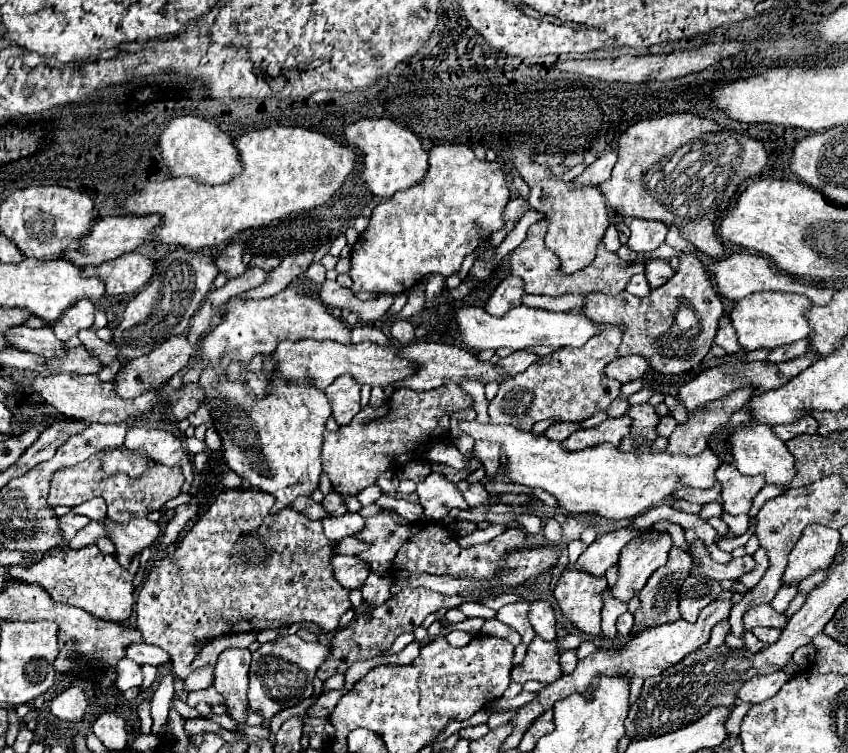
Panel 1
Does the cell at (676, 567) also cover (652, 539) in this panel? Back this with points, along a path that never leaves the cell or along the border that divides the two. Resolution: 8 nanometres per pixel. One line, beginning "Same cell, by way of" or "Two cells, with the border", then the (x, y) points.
Two cells, with the border (639, 594), (648, 582), (648, 579), (653, 576), (654, 571), (665, 566), (670, 549), (673, 547)

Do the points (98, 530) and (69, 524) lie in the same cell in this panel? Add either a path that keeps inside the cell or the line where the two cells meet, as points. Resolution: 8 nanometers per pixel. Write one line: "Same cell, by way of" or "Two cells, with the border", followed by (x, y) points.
Two cells, with the border (74, 541), (77, 532), (81, 530), (82, 527), (85, 527), (91, 521)

